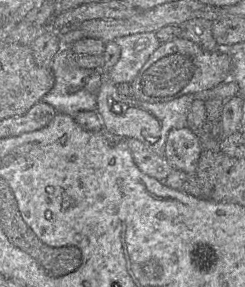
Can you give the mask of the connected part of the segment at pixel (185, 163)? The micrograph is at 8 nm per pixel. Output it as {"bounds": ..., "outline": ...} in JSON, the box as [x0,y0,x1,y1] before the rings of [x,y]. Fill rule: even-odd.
{"bounds":[164,127,201,174],"outline":[[[188,127],[169,131],[164,157],[173,169],[195,174],[201,152],[198,133]]]}

